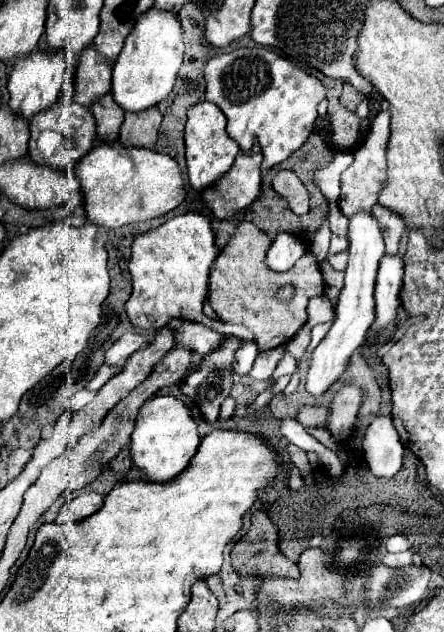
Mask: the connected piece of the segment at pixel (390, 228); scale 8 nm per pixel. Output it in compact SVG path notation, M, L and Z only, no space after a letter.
M375 204L371 212L375 214L375 218L379 220L379 226L381 226L381 230L383 230L385 250L387 250L385 254L395 254L397 248L399 248L401 234L403 234L405 228L407 228L407 226L405 226L405 220L403 220L397 212L393 212L393 210L389 210L389 208L381 206L381 204Z

